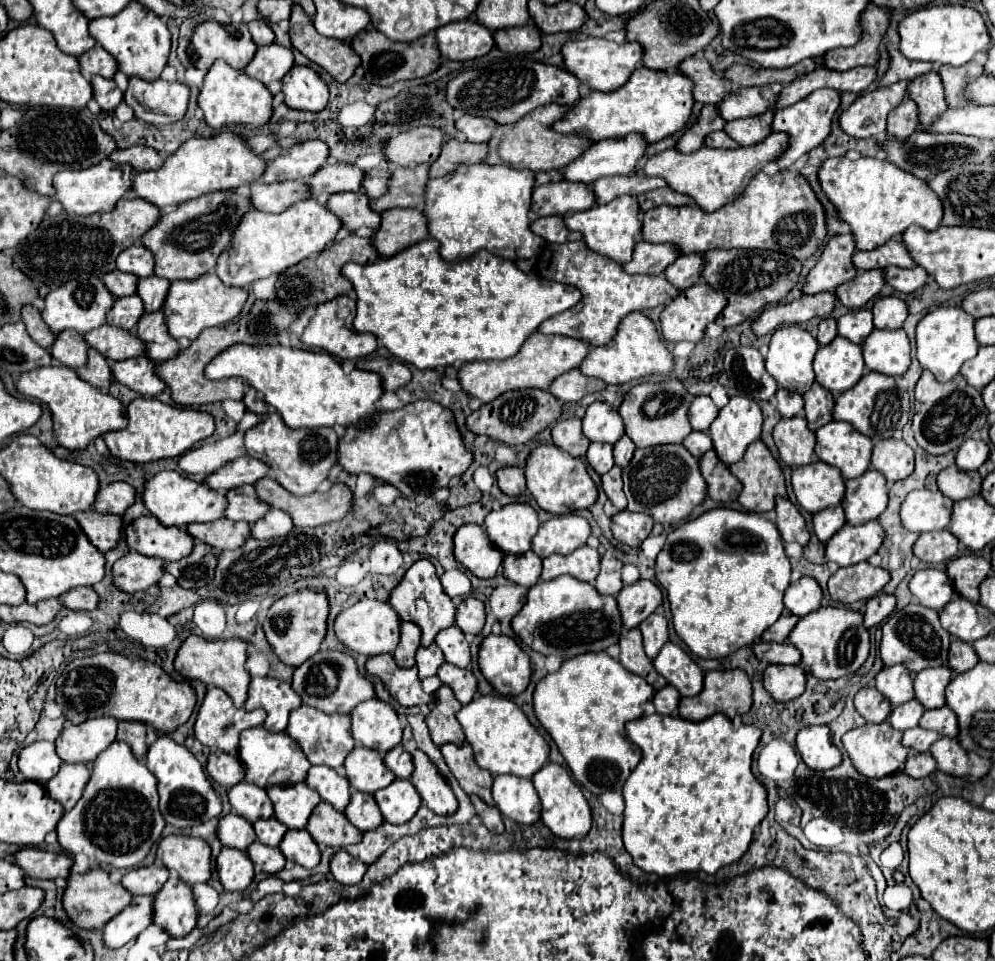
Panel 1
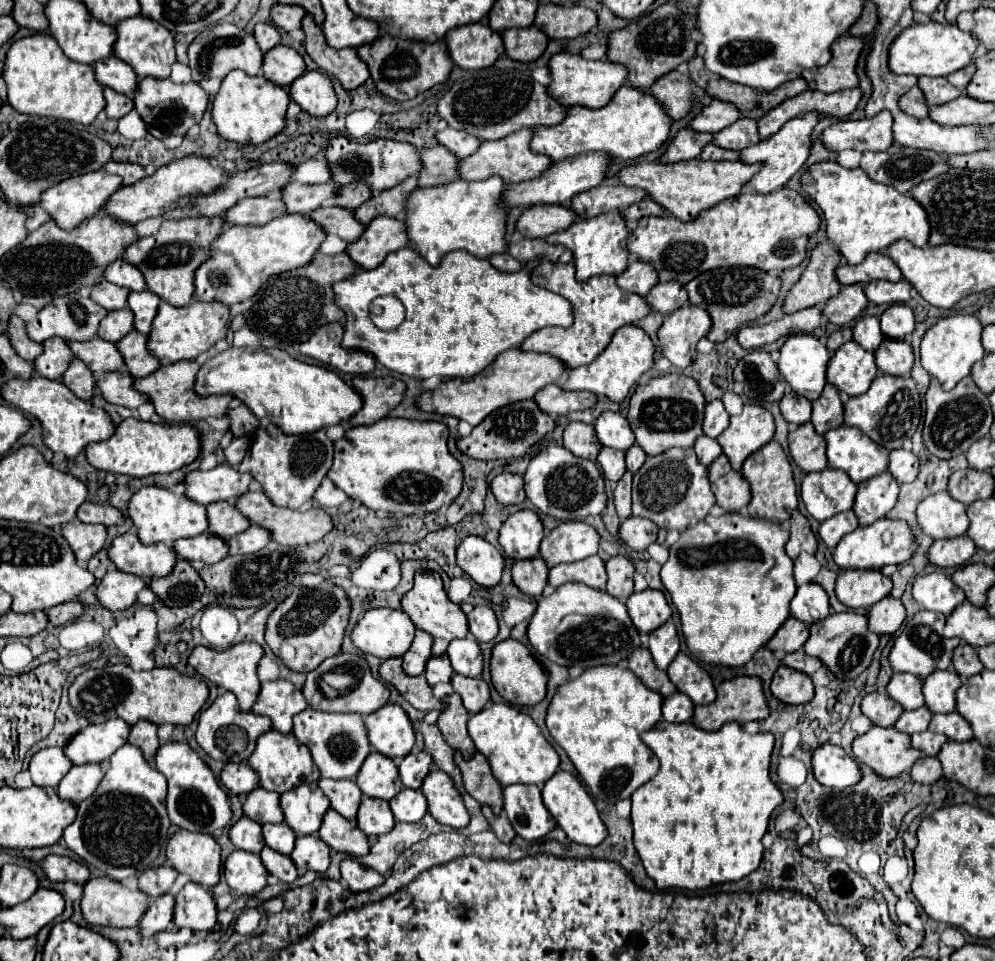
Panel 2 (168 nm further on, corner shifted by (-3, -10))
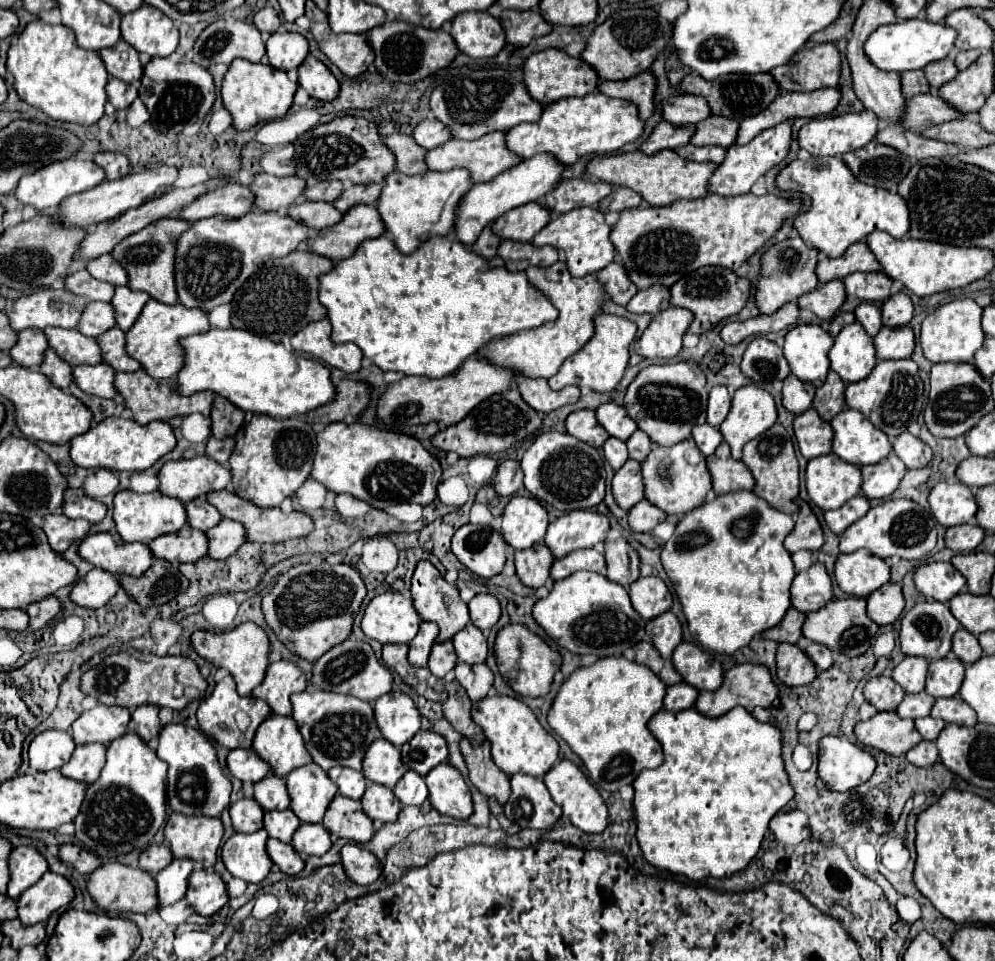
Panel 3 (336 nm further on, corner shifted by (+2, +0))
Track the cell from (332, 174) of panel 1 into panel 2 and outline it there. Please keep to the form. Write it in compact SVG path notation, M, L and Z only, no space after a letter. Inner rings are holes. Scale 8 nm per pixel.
M288 182L282 188L282 202L286 204L288 214L310 214L322 202L332 202L336 194L336 186L326 182L326 184L298 184L298 182Z

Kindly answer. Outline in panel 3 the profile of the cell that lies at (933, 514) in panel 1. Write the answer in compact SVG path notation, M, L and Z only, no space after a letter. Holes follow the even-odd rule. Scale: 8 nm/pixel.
M939 482L933 486L929 506L935 520L939 520L945 528L971 522L977 512L977 502L971 488L959 482Z

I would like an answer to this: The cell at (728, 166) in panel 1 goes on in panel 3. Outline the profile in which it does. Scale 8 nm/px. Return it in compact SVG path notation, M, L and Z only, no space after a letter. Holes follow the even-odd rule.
M661 150L655 156L647 156L643 152L627 152L627 154L609 154L609 156L595 156L587 164L587 174L595 176L597 180L633 188L643 196L643 200L651 206L671 206L675 200L697 200L709 194L709 178L713 176L717 164L713 162L693 162L681 158L675 150Z

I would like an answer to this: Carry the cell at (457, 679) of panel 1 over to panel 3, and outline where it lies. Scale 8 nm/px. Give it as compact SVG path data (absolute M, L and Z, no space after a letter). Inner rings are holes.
M457 662L455 680L467 690L467 696L471 698L471 702L477 702L487 696L493 684L493 672L487 668L487 664L469 666L469 664Z

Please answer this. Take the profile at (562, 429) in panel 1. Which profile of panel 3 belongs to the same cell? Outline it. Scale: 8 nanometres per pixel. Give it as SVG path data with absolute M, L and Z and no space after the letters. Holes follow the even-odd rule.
M577 410L569 414L565 420L565 430L577 440L583 440L595 448L601 448L603 442L609 438L609 434L601 430L601 424L597 422L593 410Z

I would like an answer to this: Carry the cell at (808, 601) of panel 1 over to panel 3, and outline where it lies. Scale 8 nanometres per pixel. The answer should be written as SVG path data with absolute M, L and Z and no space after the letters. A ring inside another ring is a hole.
M823 564L797 572L791 584L791 606L803 614L815 612L831 600L831 578Z

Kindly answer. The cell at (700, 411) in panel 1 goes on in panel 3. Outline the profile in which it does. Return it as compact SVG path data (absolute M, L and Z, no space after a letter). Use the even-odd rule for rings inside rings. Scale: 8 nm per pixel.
M713 386L709 392L709 406L707 406L707 424L719 428L731 408L731 396L725 386Z

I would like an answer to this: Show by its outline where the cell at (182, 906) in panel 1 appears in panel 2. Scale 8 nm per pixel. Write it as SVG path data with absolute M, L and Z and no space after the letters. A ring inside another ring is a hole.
M188 882L176 894L174 924L178 928L190 928L194 932L208 932L214 928L218 916L216 900L208 888Z

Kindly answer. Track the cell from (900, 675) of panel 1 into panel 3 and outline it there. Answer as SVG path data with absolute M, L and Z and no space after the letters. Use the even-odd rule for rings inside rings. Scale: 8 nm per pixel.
M907 656L905 660L901 660L895 666L893 680L897 684L901 684L901 688L905 690L905 694L917 694L917 692L921 692L925 688L927 666L929 666L929 662L925 662L925 658Z

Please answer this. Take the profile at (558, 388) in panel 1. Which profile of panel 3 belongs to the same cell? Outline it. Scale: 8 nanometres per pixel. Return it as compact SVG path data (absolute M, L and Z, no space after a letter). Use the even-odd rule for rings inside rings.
M523 378L519 382L519 392L525 398L533 410L547 414L551 410L557 410L565 404L573 404L581 398L581 392L577 386L565 386L565 390L551 390L545 378Z

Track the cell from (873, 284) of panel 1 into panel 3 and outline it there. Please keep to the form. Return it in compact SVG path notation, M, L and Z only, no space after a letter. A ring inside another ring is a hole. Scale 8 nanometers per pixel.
M831 280L821 284L817 290L799 298L799 306L811 310L821 320L831 320L839 314L843 302L847 298L843 280Z

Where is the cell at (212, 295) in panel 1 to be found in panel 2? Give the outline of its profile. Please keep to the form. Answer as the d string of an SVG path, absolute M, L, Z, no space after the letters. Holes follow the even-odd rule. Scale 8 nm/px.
M162 300L148 334L148 352L158 360L168 362L194 360L200 354L208 352L218 340L226 338L228 316L228 306L222 306L220 302L192 302L184 308L172 308Z

